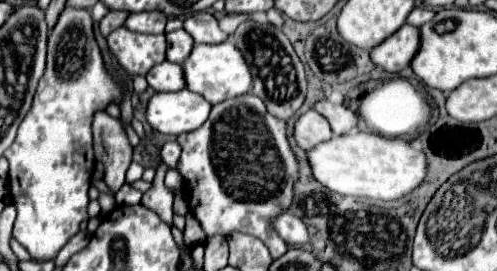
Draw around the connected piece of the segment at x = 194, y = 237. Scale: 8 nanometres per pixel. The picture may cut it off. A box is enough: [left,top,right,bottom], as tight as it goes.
[184,216,206,246]

